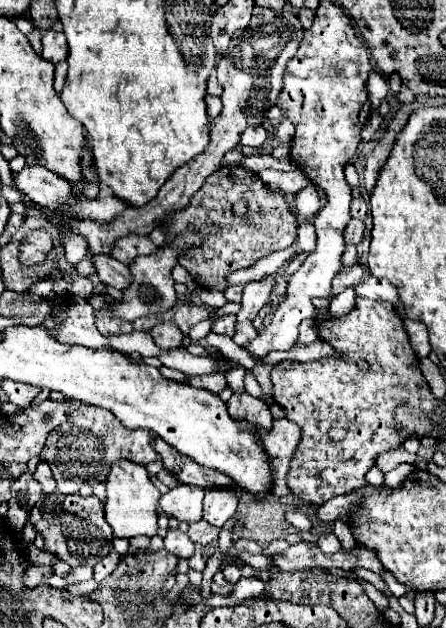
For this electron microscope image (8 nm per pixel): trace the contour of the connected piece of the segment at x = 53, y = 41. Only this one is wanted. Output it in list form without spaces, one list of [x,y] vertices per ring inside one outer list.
[[[49,29],[41,41],[43,41],[43,53],[41,55],[45,59],[49,59],[53,63],[67,59],[67,41],[65,41],[65,35],[61,31]]]

